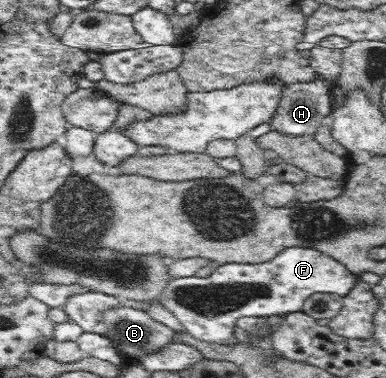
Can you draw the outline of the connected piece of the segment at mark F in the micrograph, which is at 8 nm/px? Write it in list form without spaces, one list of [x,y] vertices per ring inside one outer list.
[[[303,246],[289,247],[268,262],[221,263],[209,277],[171,278],[158,299],[181,322],[186,335],[201,342],[229,344],[235,339],[233,328],[240,317],[298,312],[311,295],[345,297],[357,281],[357,275],[330,255]]]

